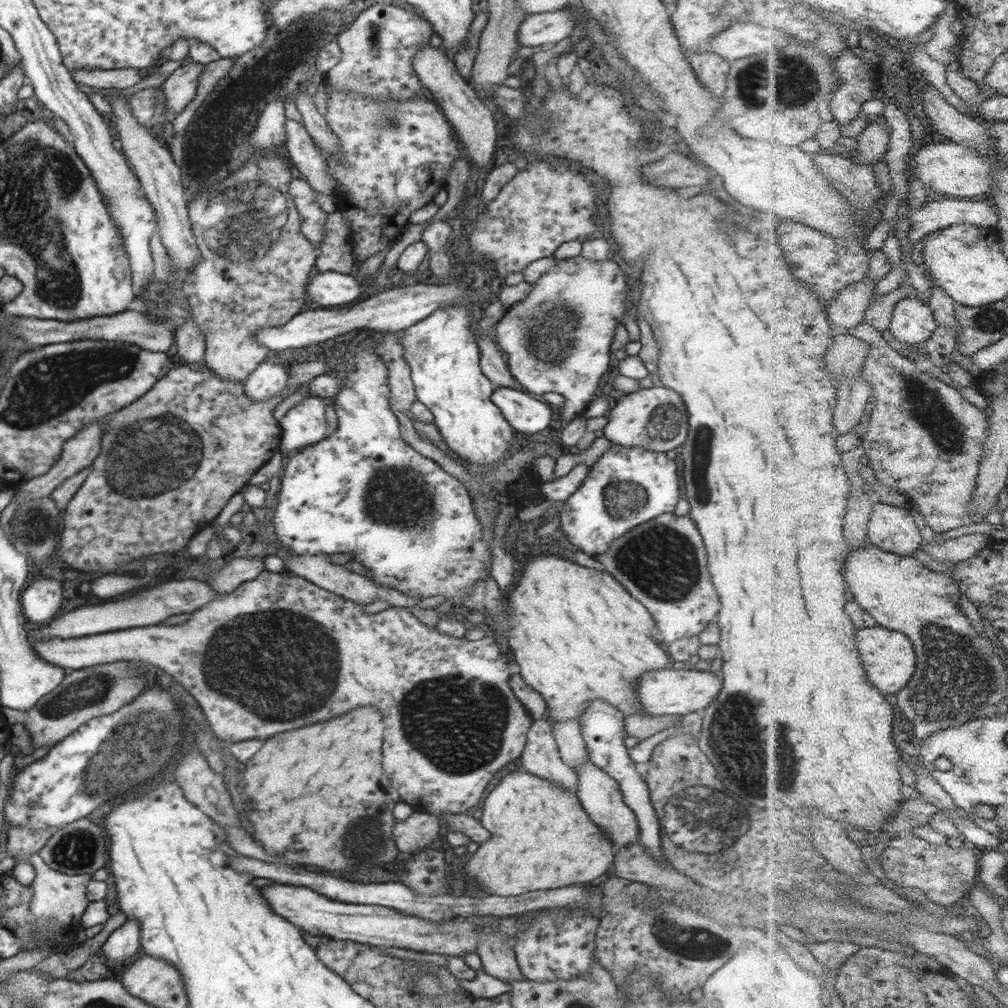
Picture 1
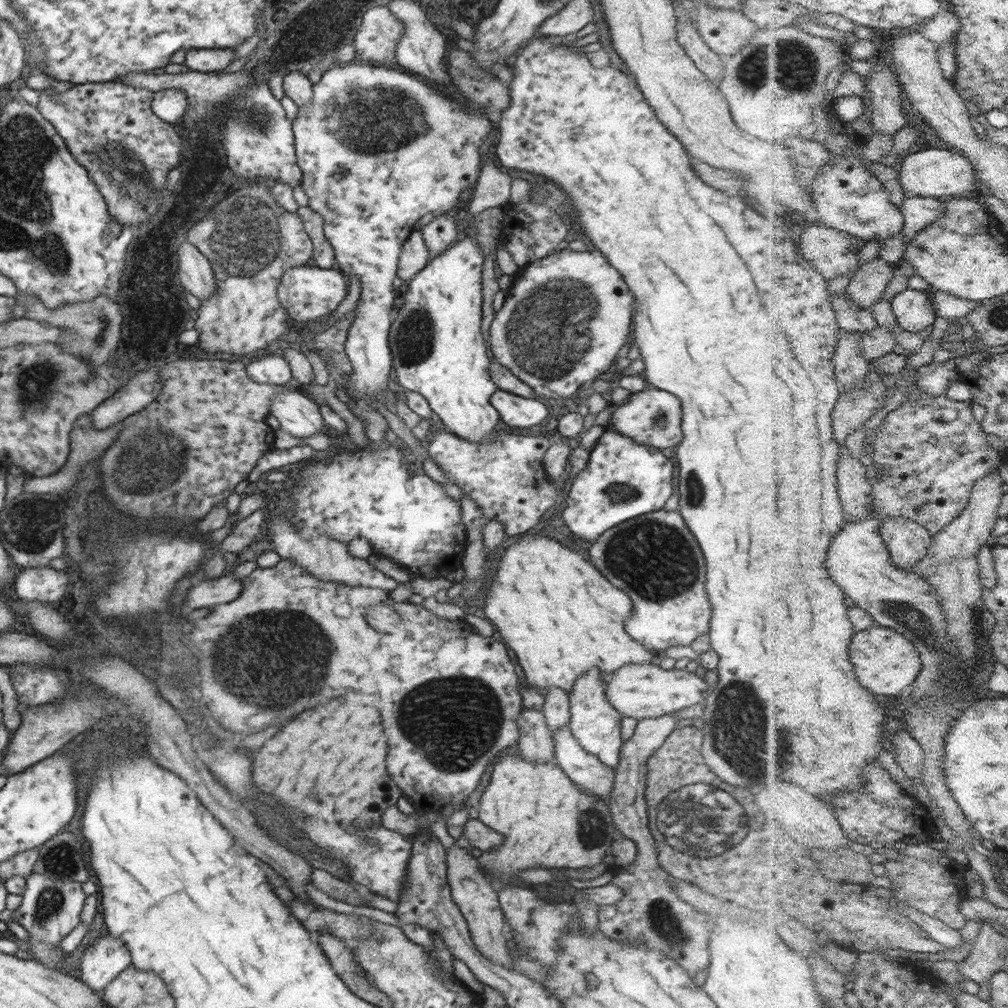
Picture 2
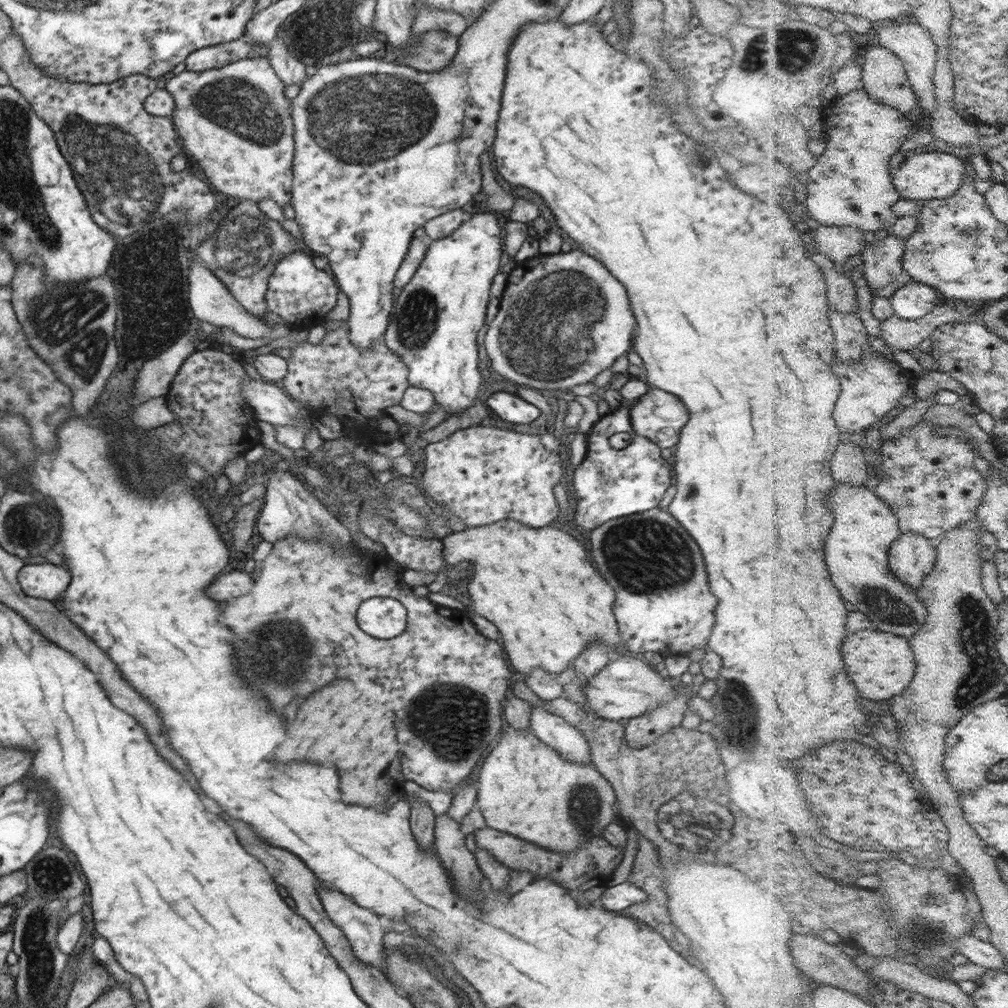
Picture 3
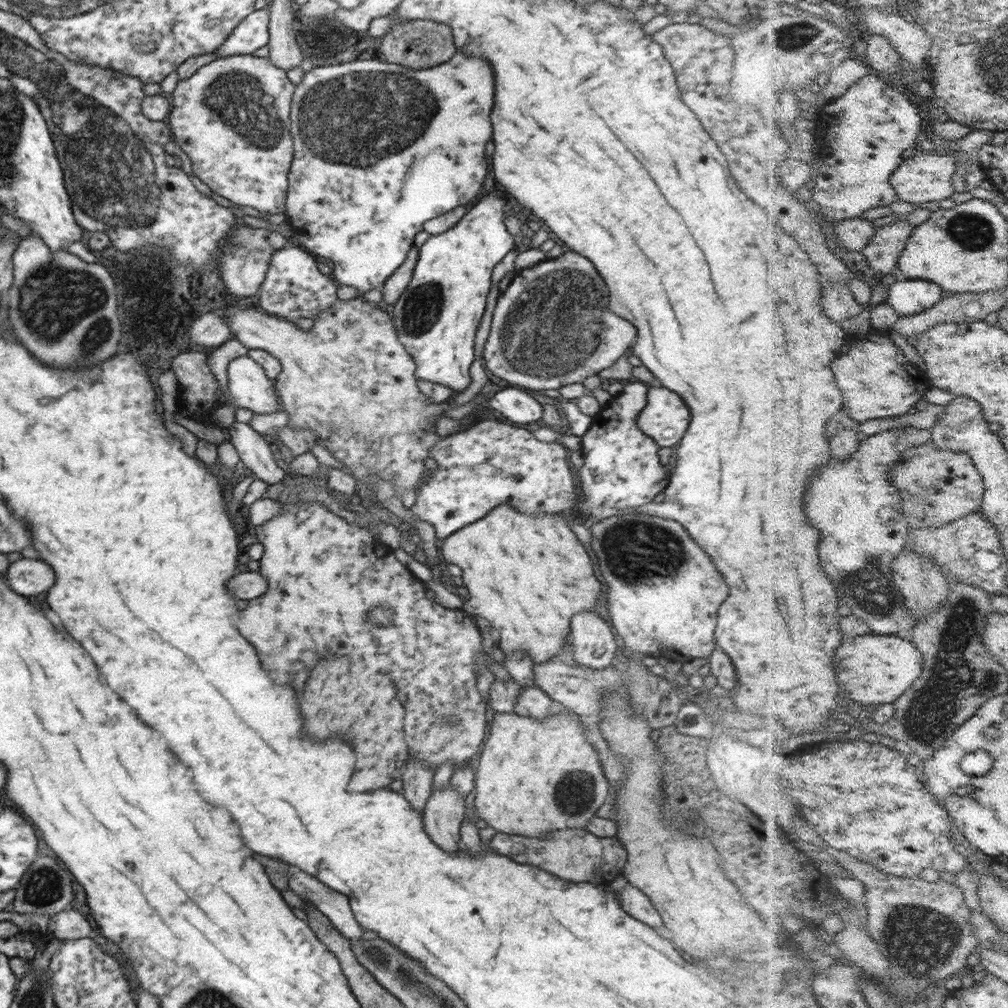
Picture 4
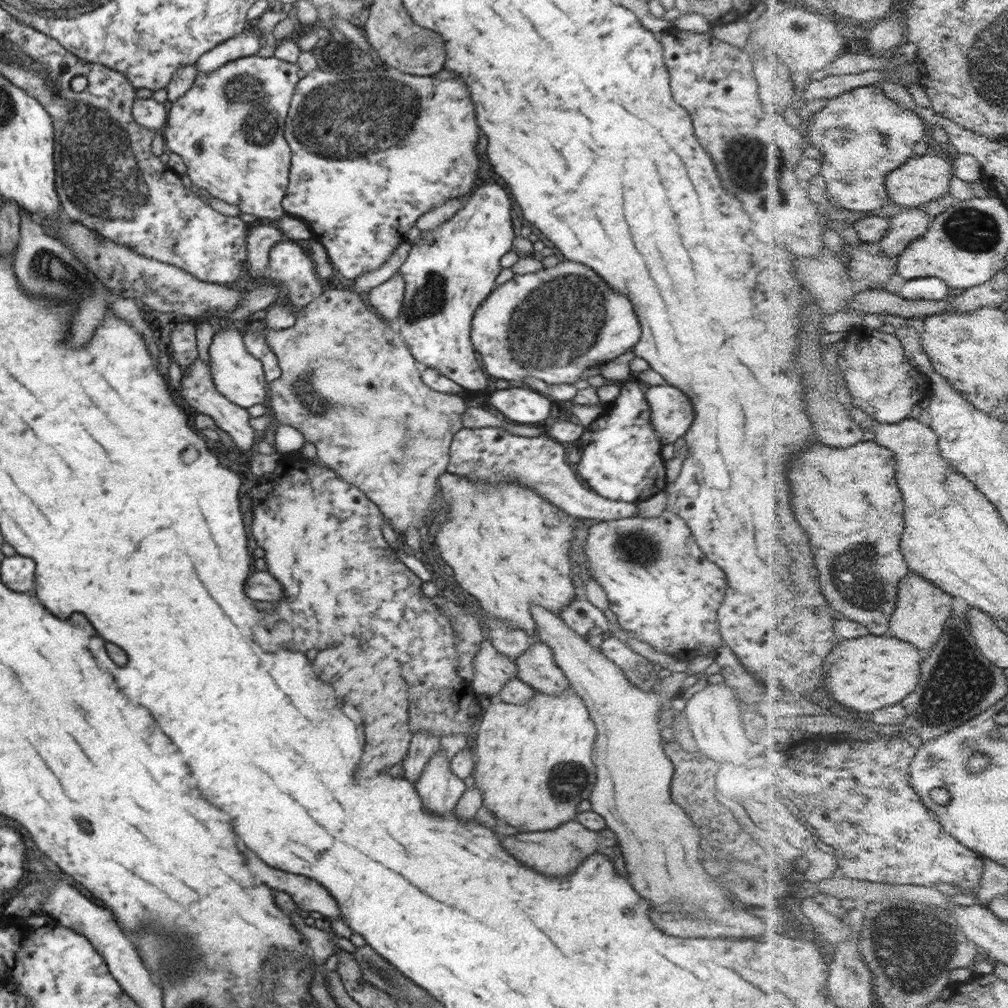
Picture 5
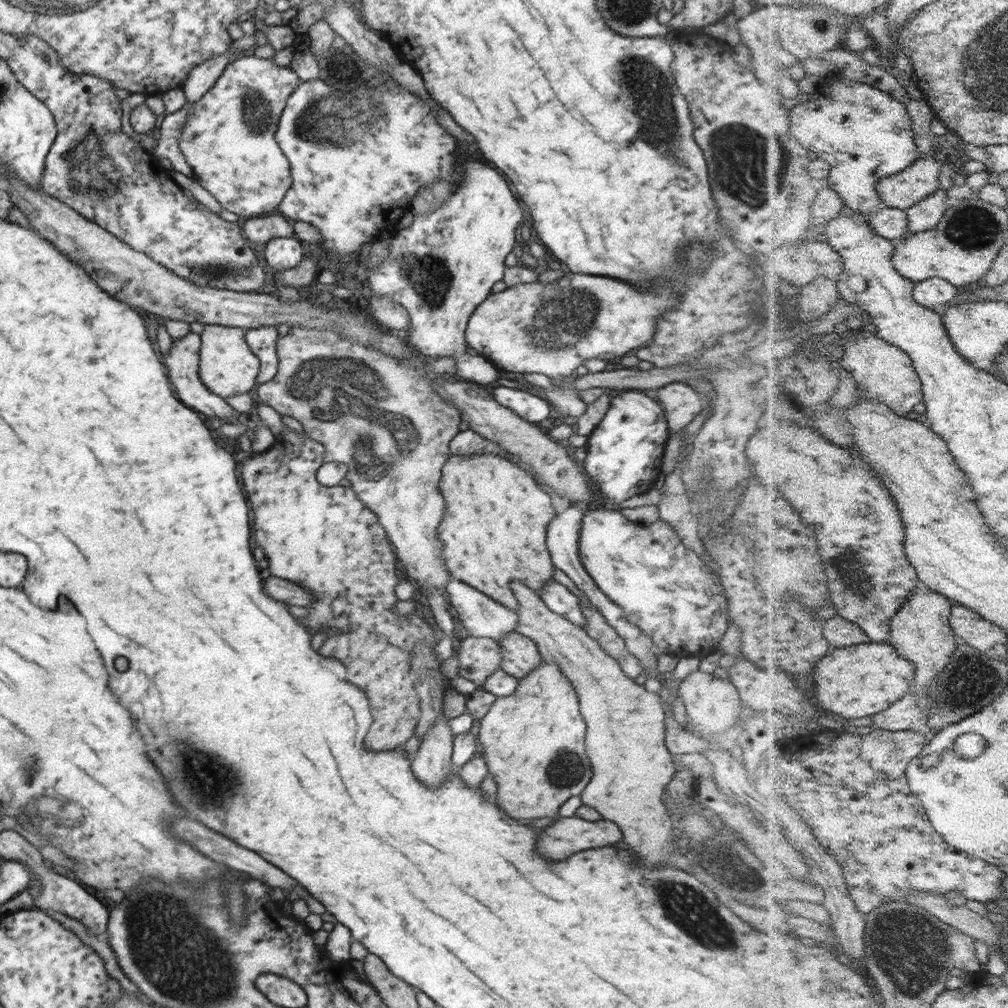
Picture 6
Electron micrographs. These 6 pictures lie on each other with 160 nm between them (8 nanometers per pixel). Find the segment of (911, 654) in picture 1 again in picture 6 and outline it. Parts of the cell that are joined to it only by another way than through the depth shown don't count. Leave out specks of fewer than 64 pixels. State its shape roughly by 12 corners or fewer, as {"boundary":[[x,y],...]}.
{"boundary":[[891,642],[837,647],[816,670],[828,710],[862,718],[914,690]]}

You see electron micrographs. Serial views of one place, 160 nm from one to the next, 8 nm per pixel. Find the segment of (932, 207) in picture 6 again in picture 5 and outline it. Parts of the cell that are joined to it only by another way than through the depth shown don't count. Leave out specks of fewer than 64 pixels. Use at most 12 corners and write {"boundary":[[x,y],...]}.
{"boundary":[[923,207],[894,215],[880,243],[898,260],[911,242],[930,230],[935,219]]}

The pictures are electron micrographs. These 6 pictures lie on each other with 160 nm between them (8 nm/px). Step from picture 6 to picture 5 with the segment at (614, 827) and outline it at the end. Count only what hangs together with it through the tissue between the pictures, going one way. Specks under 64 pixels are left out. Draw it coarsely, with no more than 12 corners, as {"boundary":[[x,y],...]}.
{"boundary":[[577,820],[502,838],[520,862],[550,876],[586,856],[614,857],[617,836]]}

